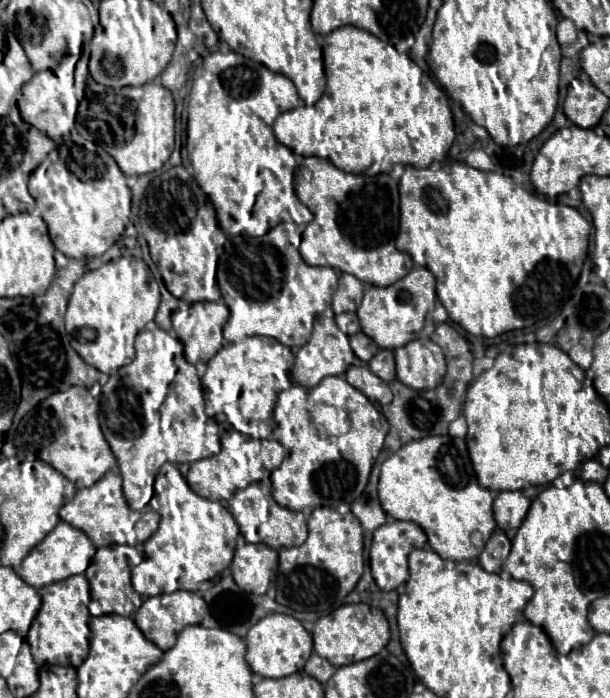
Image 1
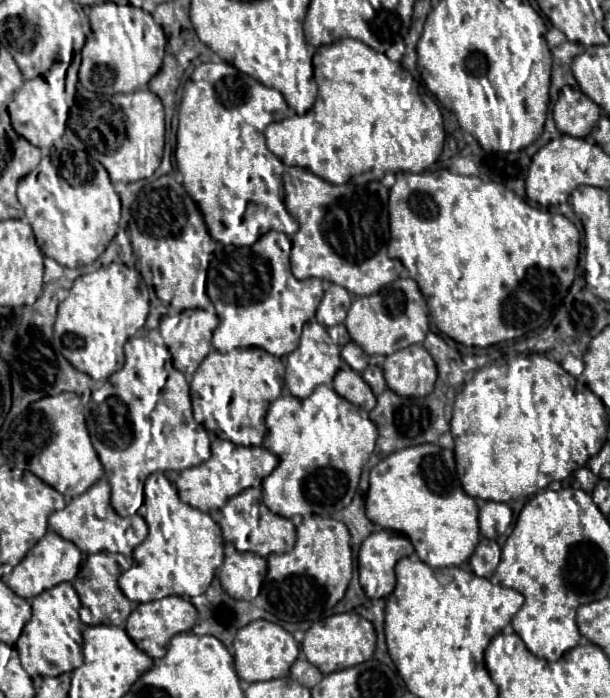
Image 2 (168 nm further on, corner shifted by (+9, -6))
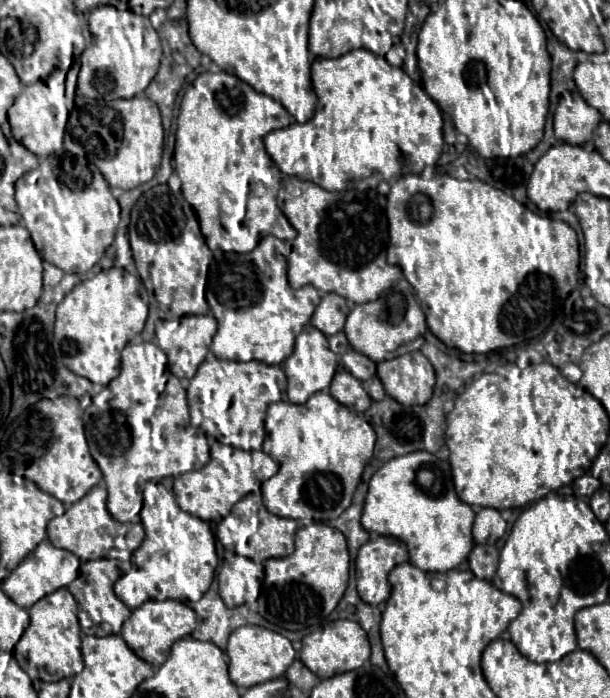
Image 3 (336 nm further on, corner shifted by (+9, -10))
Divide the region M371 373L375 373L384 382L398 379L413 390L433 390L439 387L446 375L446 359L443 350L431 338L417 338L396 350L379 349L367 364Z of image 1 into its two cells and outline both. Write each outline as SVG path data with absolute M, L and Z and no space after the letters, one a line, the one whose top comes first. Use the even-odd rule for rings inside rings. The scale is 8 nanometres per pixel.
M417 338L394 350L396 379L413 390L433 390L446 375L443 350L431 338Z
M379 349L367 365L371 373L375 373L384 382L391 383L392 380L396 379L396 363L392 350Z

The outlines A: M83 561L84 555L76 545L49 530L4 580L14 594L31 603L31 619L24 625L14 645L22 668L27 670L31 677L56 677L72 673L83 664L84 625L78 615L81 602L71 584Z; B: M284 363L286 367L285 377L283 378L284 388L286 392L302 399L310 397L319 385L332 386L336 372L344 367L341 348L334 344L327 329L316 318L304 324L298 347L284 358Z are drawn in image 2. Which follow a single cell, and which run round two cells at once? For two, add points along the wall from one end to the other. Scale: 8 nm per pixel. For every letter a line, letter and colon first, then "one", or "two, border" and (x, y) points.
A: two, border (70, 583), (61, 581), (48, 589), (44, 589), (30, 601)
B: one

